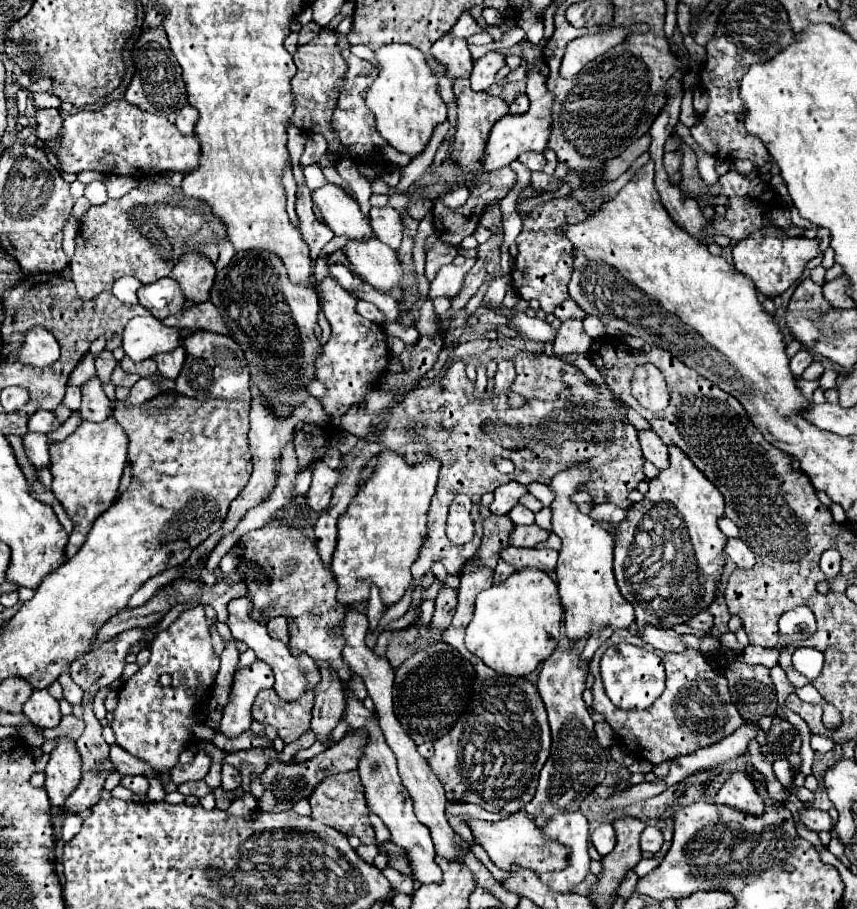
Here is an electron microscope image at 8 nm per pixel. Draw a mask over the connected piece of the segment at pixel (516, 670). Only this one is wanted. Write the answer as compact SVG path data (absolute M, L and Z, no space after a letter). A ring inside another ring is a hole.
M541 569L515 571L505 583L493 585L477 595L475 615L467 627L465 645L487 667L525 677L539 667L557 647L561 635L563 607L557 583Z

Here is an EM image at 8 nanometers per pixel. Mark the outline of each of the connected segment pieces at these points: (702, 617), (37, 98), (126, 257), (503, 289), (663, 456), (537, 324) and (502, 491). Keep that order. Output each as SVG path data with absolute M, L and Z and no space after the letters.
M703 611L703 613L695 615L695 617L691 617L691 621L687 625L693 627L693 629L701 629L705 633L711 633L711 629L713 629L715 623L713 623L713 615L707 613L707 611Z
M31 93L29 95L33 99L35 109L57 109L61 105L61 101L55 95L47 95L47 93Z
M149 177L141 179L139 185L121 199L109 199L105 205L91 207L85 213L71 263L73 283L81 299L93 299L101 291L111 291L113 283L125 275L133 275L145 285L167 277L177 265L177 259L181 259L181 241L189 241L189 249L205 255L211 263L217 261L217 241L219 237L227 237L225 223L213 215L207 203L203 203L201 211L169 205L175 195L185 197L181 187L171 187Z
M509 277L495 279L495 281L489 285L489 289L487 289L487 293L485 293L485 299L489 299L489 303L501 303L509 287L511 287L511 279L509 279Z
M639 431L641 449L647 461L651 461L659 471L669 467L669 451L667 445L657 437L655 431Z
M499 305L495 309L495 313L505 313L505 311L511 311L513 315L507 317L507 321L511 321L511 325L519 331L519 335L527 337L527 339L533 339L533 341L543 341L543 343L553 343L555 341L555 335L557 331L543 319L537 319L537 317L529 317L527 313L519 313L519 311L513 311L513 309L507 309L503 305Z
M511 481L507 485L501 485L501 487L495 489L495 499L489 505L489 511L493 515L507 515L517 505L519 497L525 495L525 493L527 493L527 487L515 483L515 481Z

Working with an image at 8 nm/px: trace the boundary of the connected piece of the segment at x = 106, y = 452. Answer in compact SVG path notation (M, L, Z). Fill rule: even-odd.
M113 417L101 423L83 421L65 441L53 443L49 447L49 455L49 471L53 475L51 491L73 521L73 531L67 545L67 557L73 557L83 545L93 521L97 519L97 513L109 509L117 497L121 473L127 465L127 435Z

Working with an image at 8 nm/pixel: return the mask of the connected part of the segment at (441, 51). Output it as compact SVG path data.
M447 33L431 47L431 55L437 59L437 63L441 63L447 69L447 75L451 79L471 75L473 61L465 39L457 39L451 33Z

